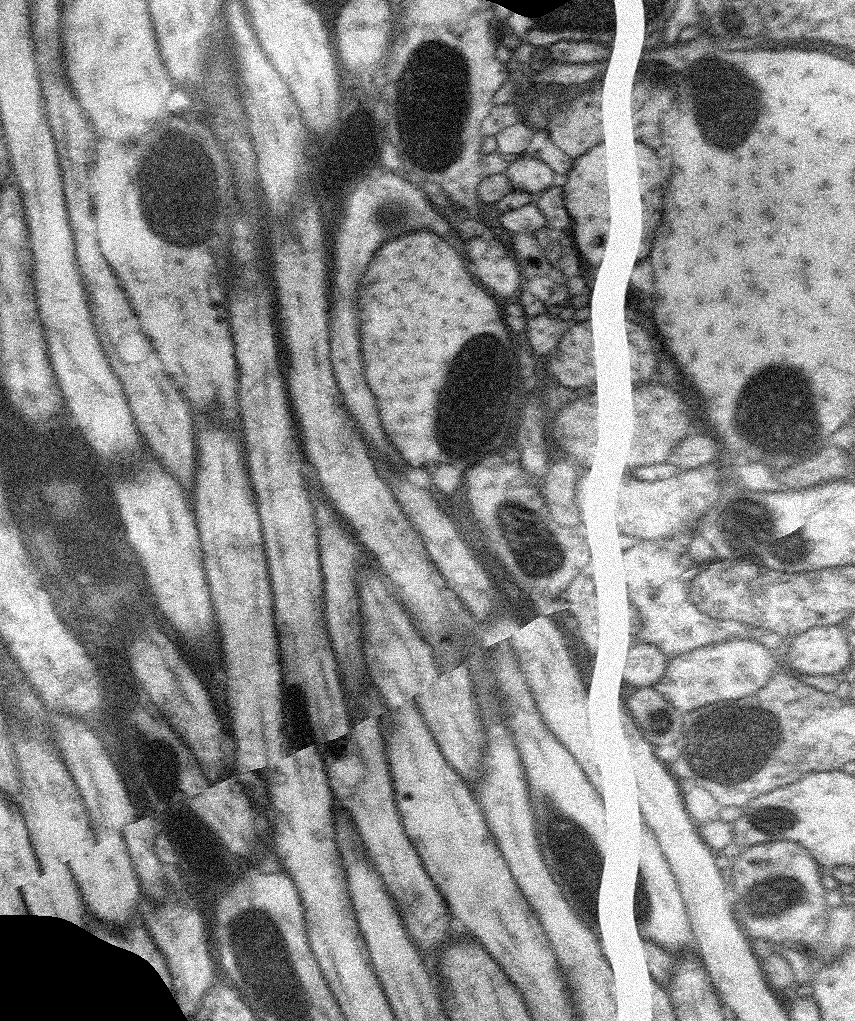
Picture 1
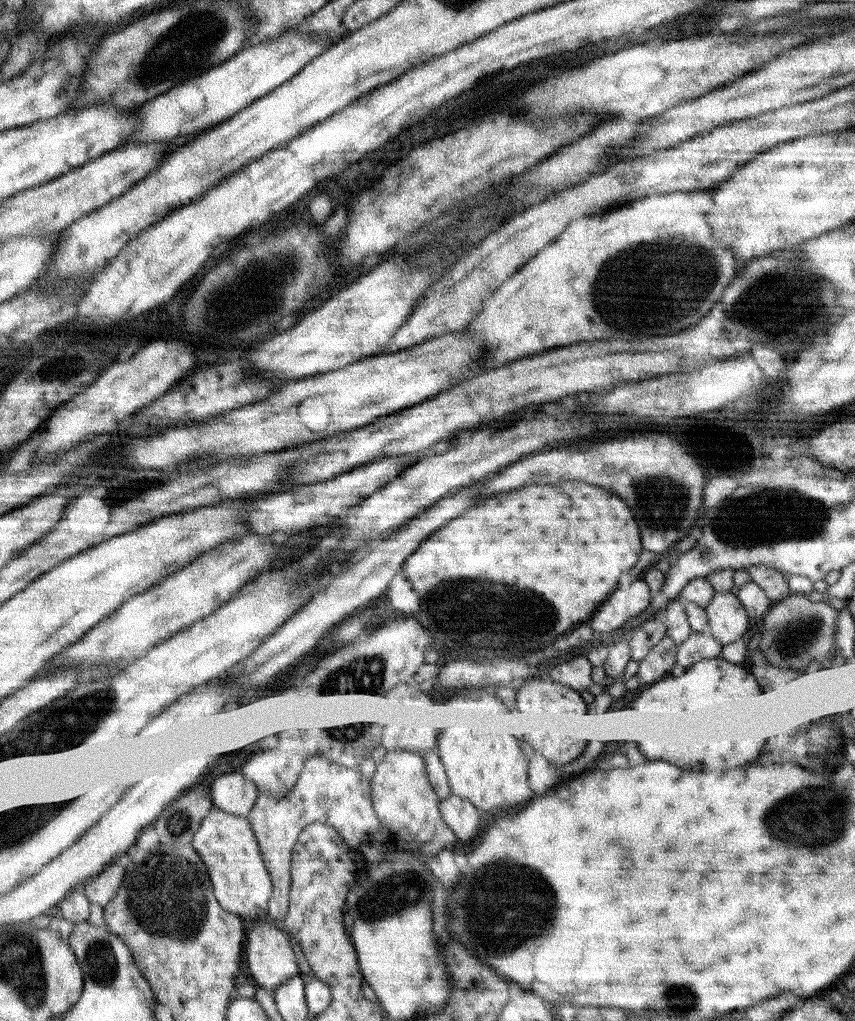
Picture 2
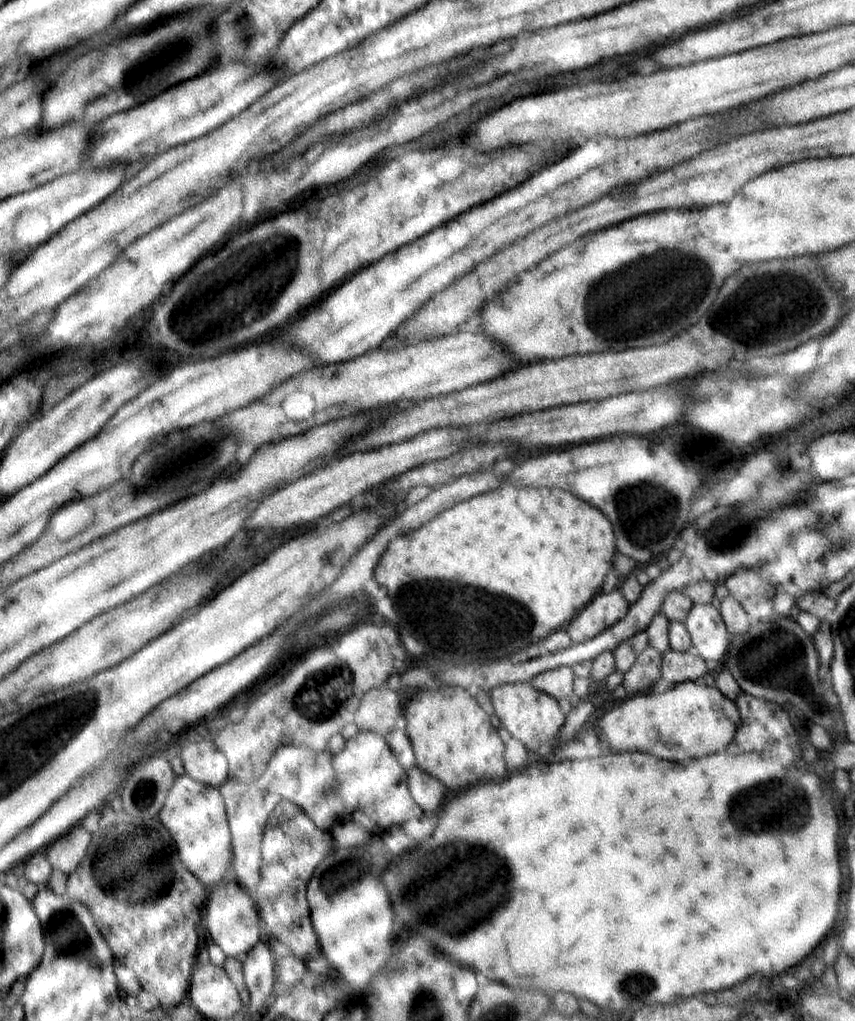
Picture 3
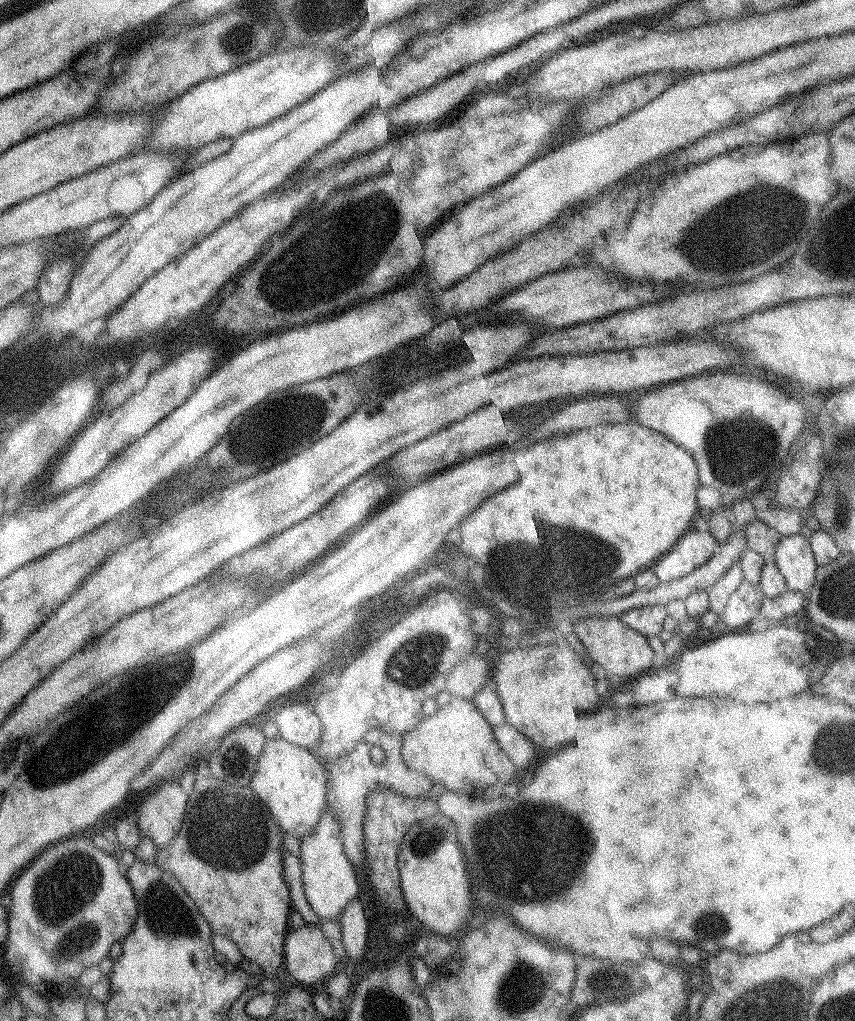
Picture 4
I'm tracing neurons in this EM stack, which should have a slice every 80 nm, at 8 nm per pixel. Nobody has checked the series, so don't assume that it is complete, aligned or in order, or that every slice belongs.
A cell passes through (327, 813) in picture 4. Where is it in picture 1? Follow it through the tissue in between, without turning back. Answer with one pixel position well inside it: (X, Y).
(821, 651)

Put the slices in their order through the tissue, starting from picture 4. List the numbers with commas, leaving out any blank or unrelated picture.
4, 3, 2, 1

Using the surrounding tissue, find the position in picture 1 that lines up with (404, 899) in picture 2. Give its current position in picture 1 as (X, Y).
(756, 525)

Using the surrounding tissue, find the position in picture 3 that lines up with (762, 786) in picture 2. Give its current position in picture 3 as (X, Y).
(731, 770)

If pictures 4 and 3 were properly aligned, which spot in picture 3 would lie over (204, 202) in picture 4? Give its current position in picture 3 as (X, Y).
(110, 236)

